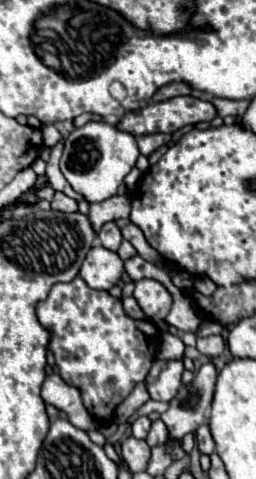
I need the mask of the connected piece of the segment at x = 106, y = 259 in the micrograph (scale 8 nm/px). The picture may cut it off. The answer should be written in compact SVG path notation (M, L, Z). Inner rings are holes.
M103 246L93 248L87 254L79 272L79 276L87 282L87 286L95 290L113 288L121 280L121 274L123 274L123 260L115 252L105 250Z

